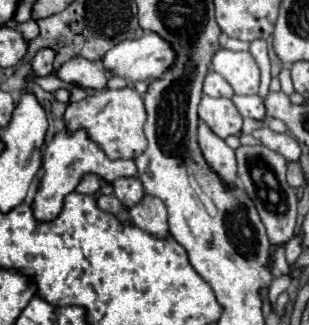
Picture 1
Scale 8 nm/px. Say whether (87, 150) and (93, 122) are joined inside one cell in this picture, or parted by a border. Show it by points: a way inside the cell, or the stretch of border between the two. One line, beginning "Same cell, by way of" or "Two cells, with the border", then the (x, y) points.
Two cells, with the border (65, 127), (68, 127), (70, 130), (86, 130), (90, 140), (99, 144), (110, 160), (134, 159)

